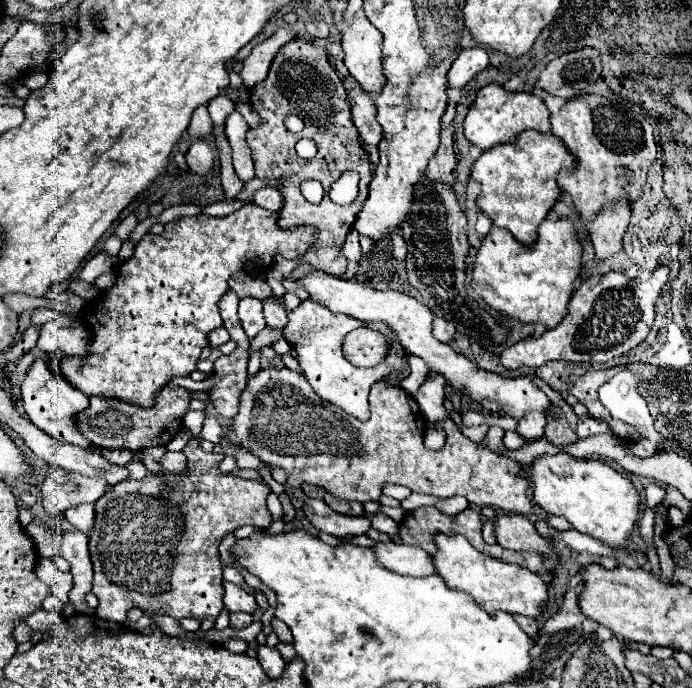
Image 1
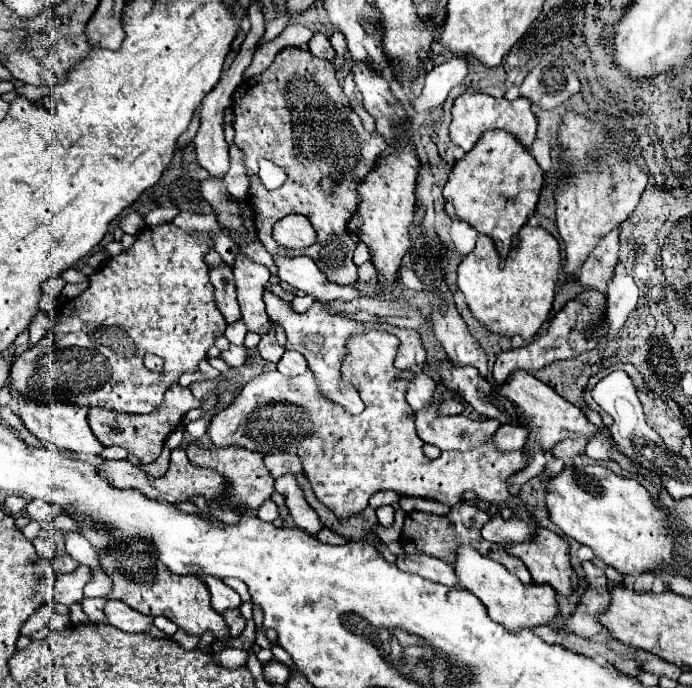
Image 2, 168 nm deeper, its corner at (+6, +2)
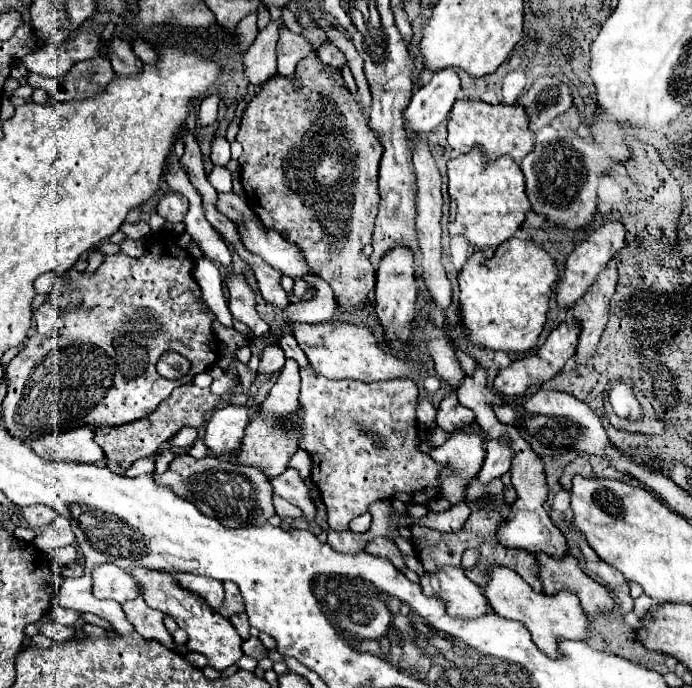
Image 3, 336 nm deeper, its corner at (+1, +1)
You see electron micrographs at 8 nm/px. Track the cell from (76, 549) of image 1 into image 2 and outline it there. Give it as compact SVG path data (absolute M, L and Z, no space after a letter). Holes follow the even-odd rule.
M68 553L54 559L54 569L60 571L60 573L72 573L76 567L78 567L78 561L72 559Z

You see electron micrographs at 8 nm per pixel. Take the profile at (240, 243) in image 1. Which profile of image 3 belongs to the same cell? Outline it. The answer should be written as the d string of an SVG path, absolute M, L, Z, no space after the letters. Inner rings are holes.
M165 236L163 240L153 242L149 246L149 252L145 256L141 256L141 258L131 258L131 256L127 256L123 252L105 256L105 262L93 274L77 272L75 268L71 268L67 274L61 276L61 286L59 288L55 286L53 292L49 294L49 302L45 302L43 306L39 306L33 312L33 316L35 316L35 336L29 336L25 348L5 368L5 374L7 374L7 396L5 396L3 404L1 404L1 416L3 416L3 422L5 422L5 430L11 436L15 436L15 438L19 438L23 442L31 442L37 436L47 436L47 434L75 430L81 424L93 426L93 428L97 428L97 426L121 426L121 424L129 424L133 420L139 420L139 418L145 418L147 414L151 414L159 406L159 402L165 400L173 392L173 388L189 384L195 374L209 370L213 366L213 362L219 358L219 354L215 354L215 350L213 350L215 338L213 338L213 330L211 330L215 314L209 312L209 310L203 310L197 304L197 296L201 296L201 288L199 288L199 284L193 278L193 258L189 258L189 254L185 250L181 250L175 244L175 240L169 238L169 236ZM165 350L175 350L175 352L183 354L191 362L191 370L189 370L187 376L183 376L179 380L167 380L167 378L157 374L155 364L159 362L159 358L161 358L161 354Z

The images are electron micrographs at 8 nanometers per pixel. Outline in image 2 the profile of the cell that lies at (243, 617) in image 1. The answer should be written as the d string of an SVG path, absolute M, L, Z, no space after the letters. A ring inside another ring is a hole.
M230 609L230 611L222 613L222 617L224 617L224 621L226 621L228 629L230 629L230 637L238 637L238 635L244 631L246 619L242 617L240 609Z

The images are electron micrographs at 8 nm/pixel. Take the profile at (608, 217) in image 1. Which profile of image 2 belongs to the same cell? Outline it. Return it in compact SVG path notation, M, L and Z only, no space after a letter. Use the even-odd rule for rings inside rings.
M612 229L600 239L598 247L588 255L578 275L578 281L586 289L606 291L606 281L612 277L618 261L618 243L620 243L620 229Z

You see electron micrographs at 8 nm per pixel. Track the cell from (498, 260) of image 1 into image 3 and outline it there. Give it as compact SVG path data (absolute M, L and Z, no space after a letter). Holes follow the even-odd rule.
M505 240L489 260L475 250L459 272L459 312L467 340L483 348L503 350L509 354L525 354L535 348L545 326L549 294L555 280L555 262L531 240Z

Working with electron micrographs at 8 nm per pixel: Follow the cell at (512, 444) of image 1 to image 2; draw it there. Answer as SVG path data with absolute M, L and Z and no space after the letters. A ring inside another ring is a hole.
M430 403L422 411L416 413L416 431L424 439L424 443L436 445L438 449L470 449L482 443L486 437L494 435L500 427L500 423L495 419L470 419L470 417L440 417L438 415L438 405Z

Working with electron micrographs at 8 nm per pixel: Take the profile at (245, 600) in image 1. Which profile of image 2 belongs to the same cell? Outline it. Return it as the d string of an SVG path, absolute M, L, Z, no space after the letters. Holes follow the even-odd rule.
M206 575L202 577L202 581L208 585L208 591L212 595L212 607L218 611L218 613L224 613L228 609L236 609L240 607L240 595L230 589L222 579L218 577L212 577L212 575Z

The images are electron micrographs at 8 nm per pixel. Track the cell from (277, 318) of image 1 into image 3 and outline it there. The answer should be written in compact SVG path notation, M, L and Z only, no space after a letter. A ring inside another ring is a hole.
M267 346L261 354L261 364L259 364L259 370L257 374L273 374L273 372L279 372L285 364L285 354L279 346Z

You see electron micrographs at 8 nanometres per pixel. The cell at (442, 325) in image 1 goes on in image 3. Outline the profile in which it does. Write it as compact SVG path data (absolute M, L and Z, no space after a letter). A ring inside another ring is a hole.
M315 276L315 280L307 280L307 284L317 288L315 298L285 306L275 316L275 320L269 324L269 334L271 336L279 336L283 332L285 324L295 324L295 322L319 324L319 322L331 320L337 314L335 296L333 296L333 290L329 288L329 284L323 278L319 278L319 276Z

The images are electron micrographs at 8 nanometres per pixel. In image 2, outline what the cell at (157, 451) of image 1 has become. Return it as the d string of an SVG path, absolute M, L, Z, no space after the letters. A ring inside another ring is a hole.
M164 445L160 457L158 457L156 461L152 461L150 465L140 465L140 469L142 469L146 475L154 477L154 479L164 477L164 475L166 475L166 469L168 469L168 459L170 459L170 447Z

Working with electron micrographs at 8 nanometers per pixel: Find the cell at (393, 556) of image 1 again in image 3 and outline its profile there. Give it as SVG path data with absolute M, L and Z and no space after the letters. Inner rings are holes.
M441 568L439 572L425 574L421 576L421 588L425 596L441 598L449 616L479 618L491 610L483 590L461 568Z

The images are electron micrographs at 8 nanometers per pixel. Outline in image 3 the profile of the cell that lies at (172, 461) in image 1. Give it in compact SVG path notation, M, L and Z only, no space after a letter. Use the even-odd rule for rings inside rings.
M181 454L171 462L165 474L155 474L155 482L167 484L177 496L183 496L183 500L195 504L201 512L229 528L263 526L267 518L275 514L275 508L271 504L273 486L269 478L259 468L243 466L223 458L205 456L201 460L195 460L187 454Z

